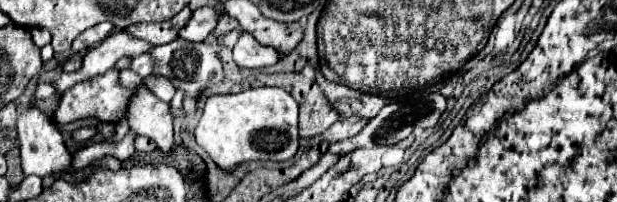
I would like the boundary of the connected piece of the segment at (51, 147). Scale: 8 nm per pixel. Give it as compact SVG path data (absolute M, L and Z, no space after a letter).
M27 108L25 112L21 112L21 116L17 116L17 132L21 142L21 168L25 176L47 176L53 172L65 172L69 168L71 154L63 144L63 136L43 110Z

